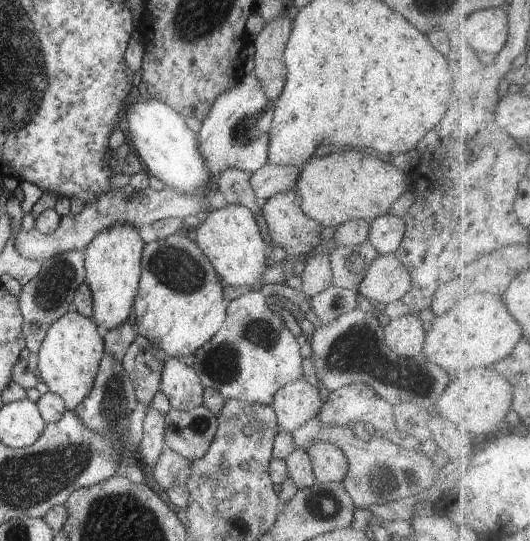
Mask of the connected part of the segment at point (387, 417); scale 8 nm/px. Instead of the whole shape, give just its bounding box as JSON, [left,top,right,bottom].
[317,383,398,436]

